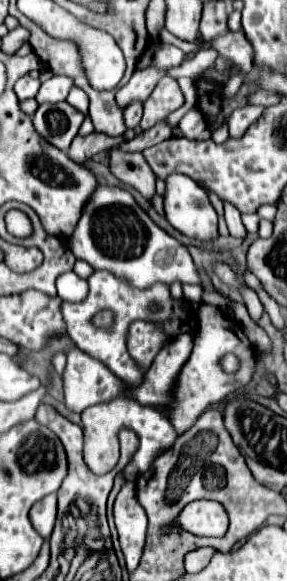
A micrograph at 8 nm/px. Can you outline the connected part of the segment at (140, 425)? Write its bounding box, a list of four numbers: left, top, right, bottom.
[82,396,178,480]

